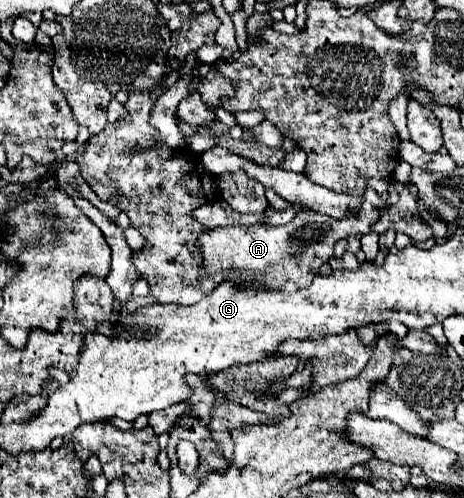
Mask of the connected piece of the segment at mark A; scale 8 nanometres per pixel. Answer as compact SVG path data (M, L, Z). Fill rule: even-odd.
M367 189L363 193L363 207L359 207L359 215L347 215L347 219L331 219L321 213L297 211L293 221L279 227L265 223L257 223L253 227L215 227L199 239L199 249L205 257L203 267L209 273L235 271L235 281L247 279L265 283L267 287L283 287L285 281L295 279L299 287L307 287L319 273L321 263L329 261L333 255L333 245L339 239L369 233L371 223L379 221L385 205L387 203L381 201L375 189Z

